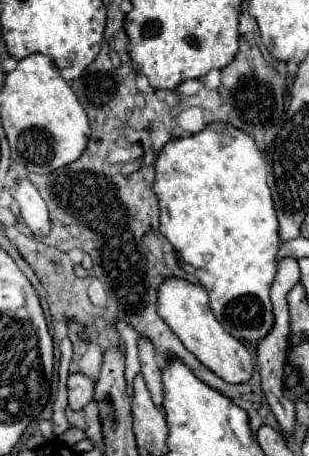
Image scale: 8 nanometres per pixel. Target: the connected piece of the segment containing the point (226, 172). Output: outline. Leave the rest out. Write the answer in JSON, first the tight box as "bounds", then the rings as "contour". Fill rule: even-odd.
{"bounds":[153,124,277,344],"contour":[[[211,124],[217,132],[199,132],[169,140],[155,160],[153,192],[161,210],[161,234],[173,244],[179,260],[193,266],[193,276],[209,294],[209,304],[219,324],[237,340],[257,344],[273,326],[269,288],[277,272],[277,216],[267,186],[267,160],[255,140],[231,124]]]}

